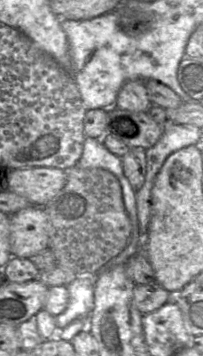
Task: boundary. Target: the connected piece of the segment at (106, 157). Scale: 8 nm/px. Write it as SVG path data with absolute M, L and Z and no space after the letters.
M86 137L82 155L77 163L81 168L101 168L113 173L122 187L125 180L121 157L111 153L101 139Z

